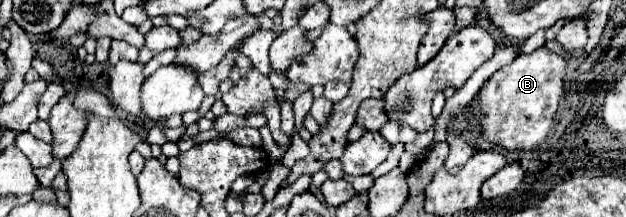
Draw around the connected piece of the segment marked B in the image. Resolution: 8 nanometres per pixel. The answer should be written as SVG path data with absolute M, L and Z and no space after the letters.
M546 46L532 54L520 54L510 66L494 72L478 92L478 100L482 100L484 118L480 122L484 126L484 138L500 142L506 152L526 152L544 142L554 122L560 96L564 96L564 74L566 62Z

